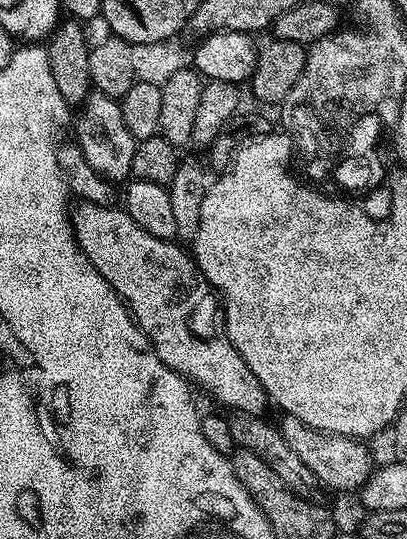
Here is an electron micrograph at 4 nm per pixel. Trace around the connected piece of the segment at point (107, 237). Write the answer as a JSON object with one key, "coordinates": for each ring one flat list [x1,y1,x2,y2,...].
{"coordinates":[[78,202,71,211,71,235,76,239,78,247,83,249,87,262,95,265,95,269,99,269,102,279,106,279,111,289,115,289,118,299,125,300,125,306,133,320,137,322,137,326,141,328,141,333,149,339,149,345,158,357,163,361,163,365,167,365,176,375,180,375,182,380,188,381,190,384,202,387,207,394,213,399,218,399,228,410,233,413,244,413,246,415,264,416,266,414,265,407,270,406,268,395,266,395,263,385,259,385,259,377,255,377,255,373,251,373,251,369,247,369,247,361,243,361,243,357,239,357,239,353,235,349,235,345,231,345,231,337,227,337,227,329,225,328,225,309,222,300,219,298,218,292,210,285,205,274,197,267,197,260,193,258,188,250,185,251,176,242,168,239,160,239,159,237,151,237,151,233,147,233,139,225,135,225,135,221,120,206,95,205,94,203]]}

